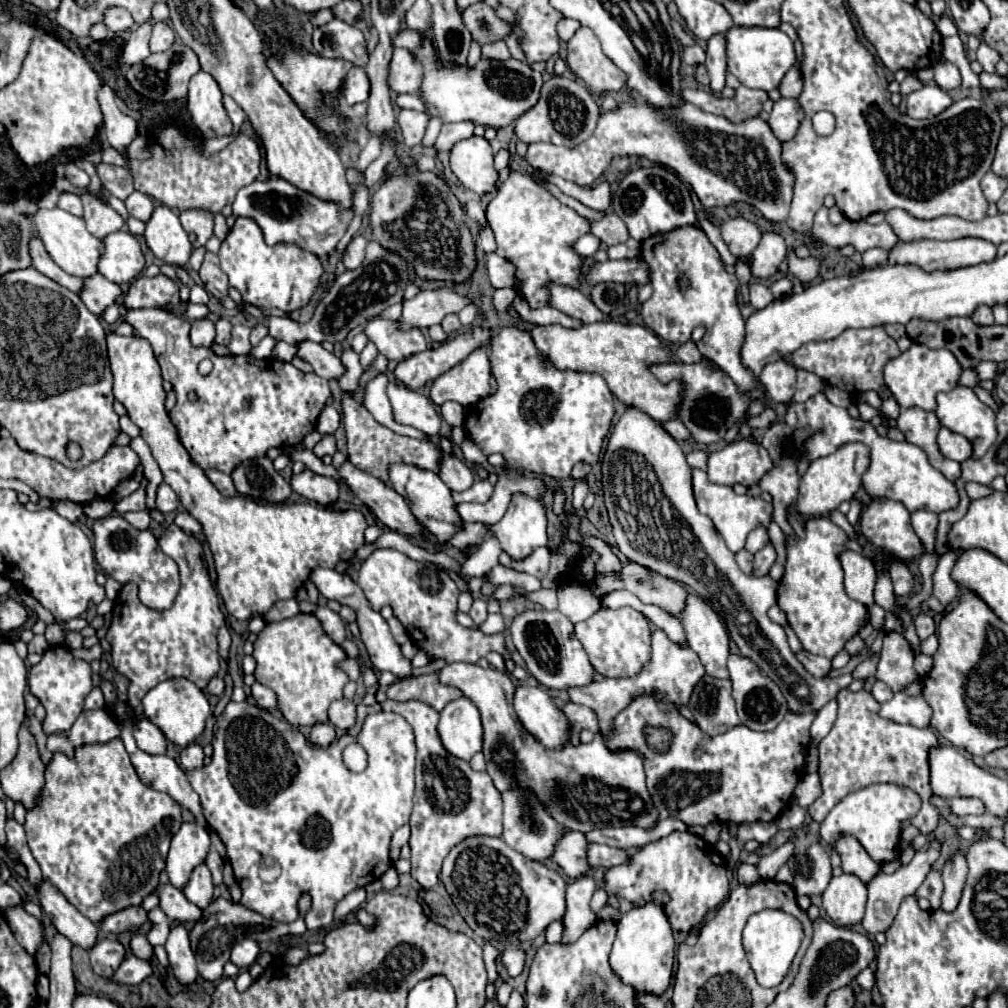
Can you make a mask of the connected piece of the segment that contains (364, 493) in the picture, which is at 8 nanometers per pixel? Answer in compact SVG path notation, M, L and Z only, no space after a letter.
M349 460L343 462L337 468L337 472L345 480L345 484L351 488L351 492L361 502L365 502L387 528L399 530L411 536L421 536L419 522L411 514L405 500L393 488L389 488L379 478L355 468Z

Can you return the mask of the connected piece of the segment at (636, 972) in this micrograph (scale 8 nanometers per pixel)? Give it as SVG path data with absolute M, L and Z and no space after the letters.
M657 892L653 900L645 906L633 906L625 912L617 924L617 938L611 950L611 968L621 978L623 984L635 988L643 994L663 996L671 984L673 964L675 964L675 940L669 926L669 920L663 912L667 902L667 894Z

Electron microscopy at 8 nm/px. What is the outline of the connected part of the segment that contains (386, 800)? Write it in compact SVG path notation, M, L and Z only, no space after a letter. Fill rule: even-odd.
M229 702L225 712L217 718L217 724L215 724L215 738L213 738L213 760L209 766L203 766L203 768L195 768L195 770L189 770L187 772L187 780L189 784L193 786L193 790L199 794L201 798L201 804L203 804L203 810L205 810L205 818L209 822L209 826L219 834L219 838L223 840L225 848L227 848L227 858L233 866L233 874L235 874L235 880L237 884L241 886L243 890L243 898L241 898L241 904L263 914L265 918L273 918L273 920L279 920L279 922L293 922L299 918L299 912L297 912L297 900L301 896L301 892L309 892L311 898L313 898L313 906L309 910L309 914L305 916L305 924L309 930L319 930L319 928L327 928L331 922L333 922L333 908L335 904L347 896L349 892L353 892L355 888L363 888L367 884L371 884L373 880L381 878L383 872L391 866L391 858L389 858L389 842L391 842L391 836L393 832L407 824L409 822L409 814L411 814L411 798L413 798L413 790L415 790L415 782L413 782L413 770L415 770L415 736L413 736L413 730L411 730L411 724L395 714L395 712L375 712L375 714L369 714L363 722L363 728L359 732L359 736L355 738L355 742L359 742L367 756L369 756L369 766L363 774L355 774L351 772L345 764L343 764L343 758L341 758L341 752L347 744L351 744L353 738L349 734L343 734L341 738L333 740L327 748L323 746L313 746L309 742L309 738L295 726L291 726L285 718L281 716L273 716L271 712L255 706L253 702ZM271 856L273 860L279 862L281 866L281 876L275 880L275 882L263 882L259 878L259 866L261 866L261 860Z

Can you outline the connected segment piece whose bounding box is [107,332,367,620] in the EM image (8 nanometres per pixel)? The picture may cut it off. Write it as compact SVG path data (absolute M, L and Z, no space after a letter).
M111 332L107 336L107 354L109 354L111 372L115 378L115 384L113 384L115 398L127 408L127 414L133 420L133 424L141 428L141 438L149 444L151 454L161 468L163 482L175 490L185 510L203 526L203 534L207 538L207 544L215 560L217 592L221 594L223 604L231 616L235 616L237 620L249 620L255 614L259 616L267 614L275 602L295 598L299 586L303 586L303 582L309 578L313 568L319 568L319 566L335 568L337 562L349 560L365 544L363 532L367 528L367 518L361 510L333 510L329 506L319 506L313 502L261 504L241 494L233 498L225 498L223 494L219 494L219 490L205 476L203 468L191 460L189 452L179 440L179 432L165 408L163 376L157 360L151 354L151 344L135 336L127 338Z

